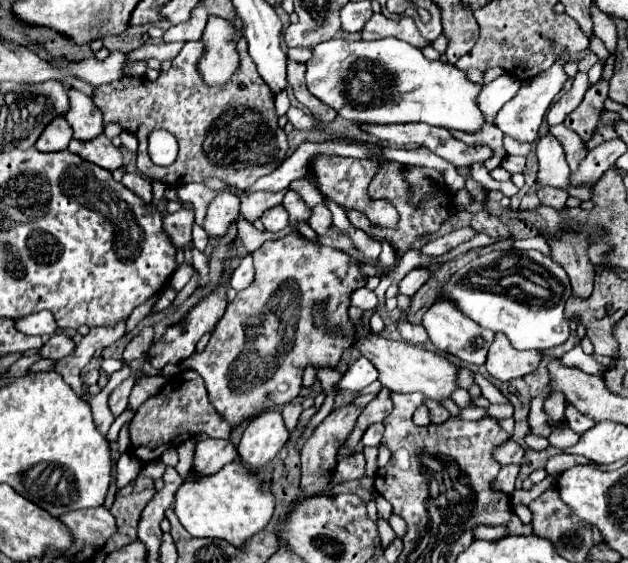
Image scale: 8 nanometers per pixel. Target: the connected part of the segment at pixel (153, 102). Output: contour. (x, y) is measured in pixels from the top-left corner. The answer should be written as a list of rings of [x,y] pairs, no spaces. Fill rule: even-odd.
[[[242,38],[238,42],[238,54],[240,54],[240,70],[228,80],[224,86],[204,86],[196,62],[200,60],[200,54],[204,54],[202,42],[186,42],[186,46],[180,50],[180,54],[172,60],[172,68],[166,72],[160,72],[156,82],[150,82],[148,78],[132,78],[124,76],[108,86],[98,86],[94,104],[104,114],[104,124],[118,122],[122,130],[134,134],[140,140],[138,146],[138,170],[148,176],[150,180],[160,180],[168,186],[184,186],[188,182],[206,182],[208,178],[218,178],[230,186],[236,186],[240,190],[252,186],[258,178],[270,174],[280,166],[284,160],[284,154],[288,150],[286,134],[282,128],[278,128],[276,112],[274,112],[274,96],[260,78],[252,58],[248,56],[248,44]],[[152,130],[166,130],[178,140],[178,158],[172,166],[156,166],[146,150],[146,138]]]

